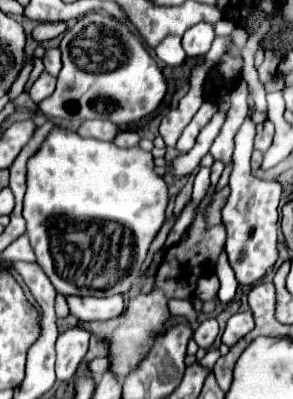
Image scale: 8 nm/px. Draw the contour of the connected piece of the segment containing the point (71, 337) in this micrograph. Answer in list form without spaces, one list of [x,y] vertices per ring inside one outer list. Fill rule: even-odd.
[[[73,327],[57,337],[57,363],[55,363],[57,381],[69,381],[75,375],[79,363],[85,359],[87,347],[89,333],[83,329]]]

